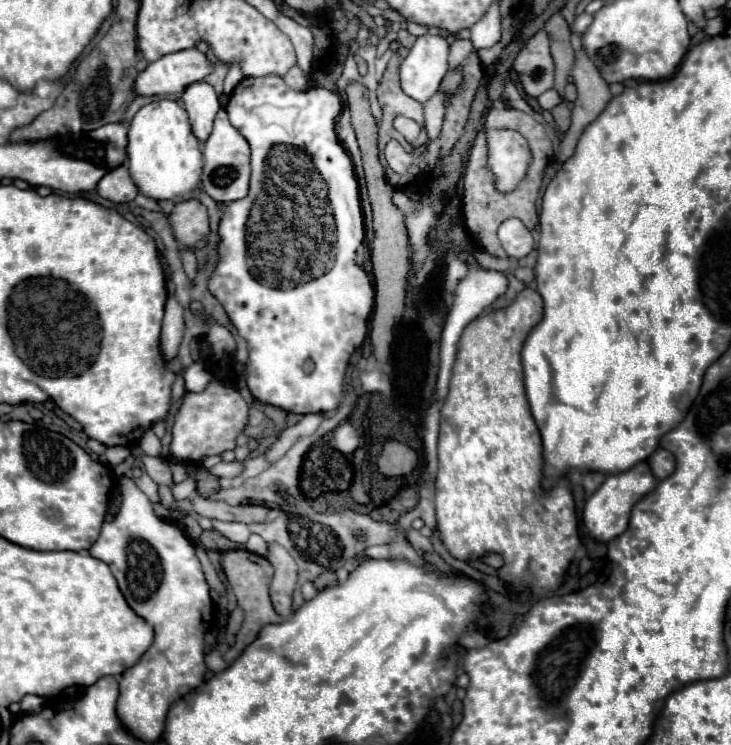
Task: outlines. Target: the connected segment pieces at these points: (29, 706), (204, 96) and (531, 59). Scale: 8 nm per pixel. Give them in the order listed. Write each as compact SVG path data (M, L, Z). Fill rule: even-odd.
M26 695L20 703L22 703L24 713L38 713L42 709L42 705L44 705L44 699L38 697L38 695Z
M196 81L184 89L182 103L190 115L194 135L198 137L200 143L204 143L212 131L214 117L220 111L220 103L214 87L208 85L206 81Z
M538 31L514 61L514 71L520 77L524 91L530 97L538 97L552 89L554 83L554 61L548 47L546 31Z

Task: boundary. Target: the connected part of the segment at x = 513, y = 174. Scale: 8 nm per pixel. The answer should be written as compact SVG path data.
M486 129L486 143L488 171L492 171L496 191L514 191L532 163L528 141L514 129Z

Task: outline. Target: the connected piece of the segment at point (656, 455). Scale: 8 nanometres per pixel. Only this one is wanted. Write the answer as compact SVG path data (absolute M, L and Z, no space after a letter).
M658 449L650 455L648 465L652 467L652 473L656 475L656 479L660 481L660 479L666 479L674 471L674 457L666 449Z

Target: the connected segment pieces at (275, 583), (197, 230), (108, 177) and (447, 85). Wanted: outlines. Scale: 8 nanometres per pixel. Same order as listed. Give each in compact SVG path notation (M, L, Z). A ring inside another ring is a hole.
M280 545L268 547L268 561L274 567L274 579L270 583L270 599L280 617L292 615L292 593L296 587L296 561Z
M182 201L174 207L174 211L168 215L168 221L174 229L174 237L178 243L184 243L188 247L196 245L198 241L204 241L208 233L208 215L206 207L198 201Z
M118 167L106 173L98 183L98 195L112 203L130 203L138 195L138 187L134 185L128 167Z
M456 67L456 69L450 69L446 75L444 75L444 79L442 79L442 87L440 87L440 91L446 95L446 99L448 97L452 97L458 89L460 89L460 85L464 83L464 73L462 73L462 67Z

